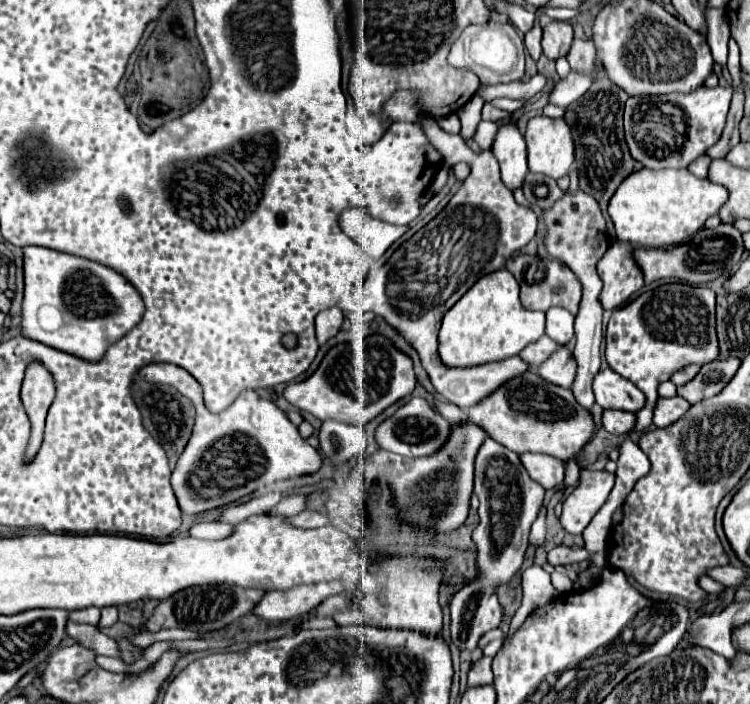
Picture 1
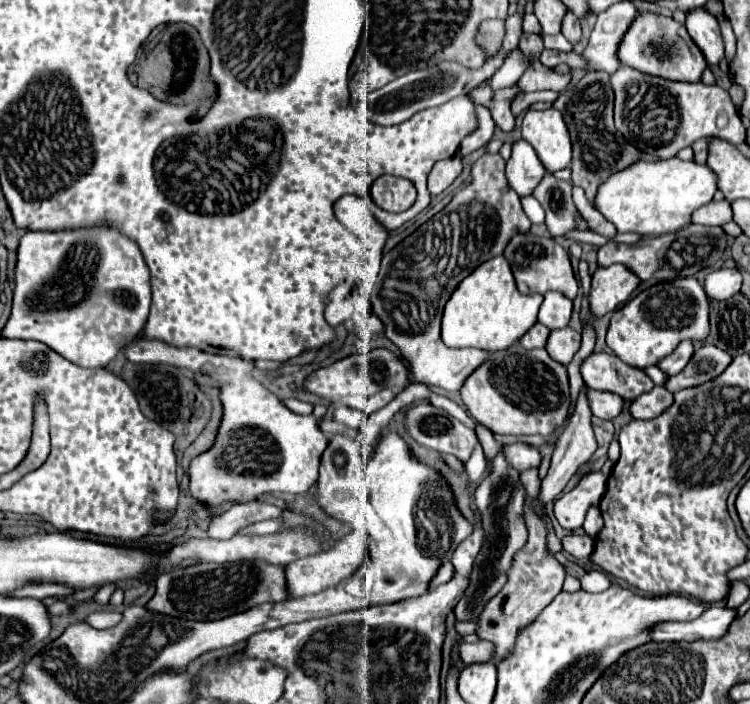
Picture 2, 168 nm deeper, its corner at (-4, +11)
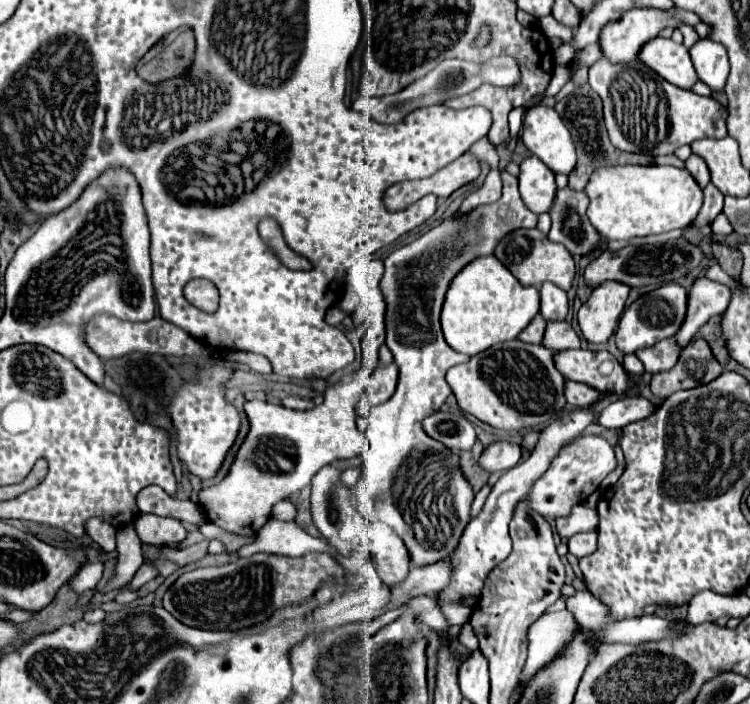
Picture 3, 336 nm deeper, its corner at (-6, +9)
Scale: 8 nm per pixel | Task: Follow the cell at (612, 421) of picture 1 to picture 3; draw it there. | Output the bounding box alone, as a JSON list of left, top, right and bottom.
[564,380,600,408]

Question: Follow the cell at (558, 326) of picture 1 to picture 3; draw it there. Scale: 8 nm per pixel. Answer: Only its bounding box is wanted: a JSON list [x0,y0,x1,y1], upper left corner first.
[540,282,568,320]

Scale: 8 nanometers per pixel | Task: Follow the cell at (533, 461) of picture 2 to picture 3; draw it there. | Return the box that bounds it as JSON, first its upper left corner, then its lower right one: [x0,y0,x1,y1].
[478,442,520,472]

